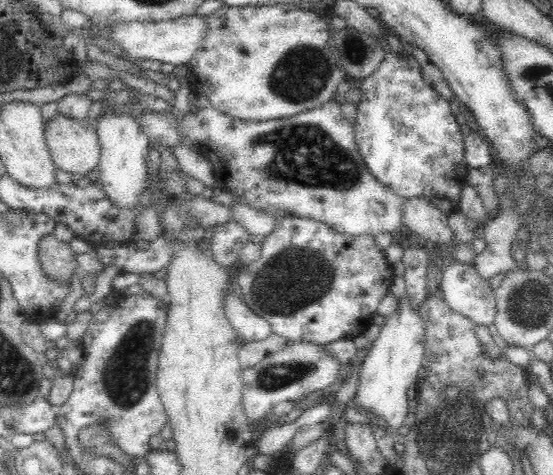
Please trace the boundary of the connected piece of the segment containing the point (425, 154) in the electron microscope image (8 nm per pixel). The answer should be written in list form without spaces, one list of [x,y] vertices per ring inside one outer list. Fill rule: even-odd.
[[[386,47],[386,56],[378,70],[361,80],[363,92],[357,104],[357,120],[354,123],[354,138],[369,171],[393,193],[409,199],[424,197],[445,214],[455,213],[460,208],[459,193],[466,183],[467,164],[463,156],[464,138],[456,117],[451,113],[449,101],[441,98],[433,87],[421,78],[417,61],[406,49],[405,58],[398,57]]]

